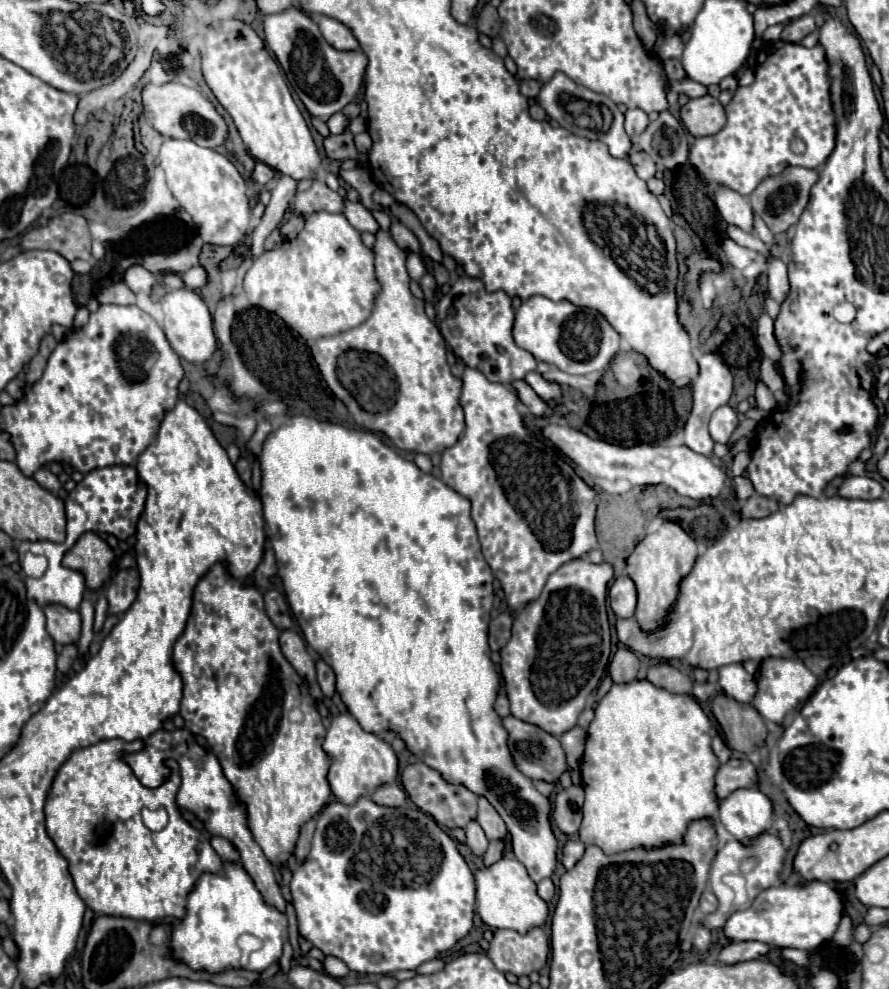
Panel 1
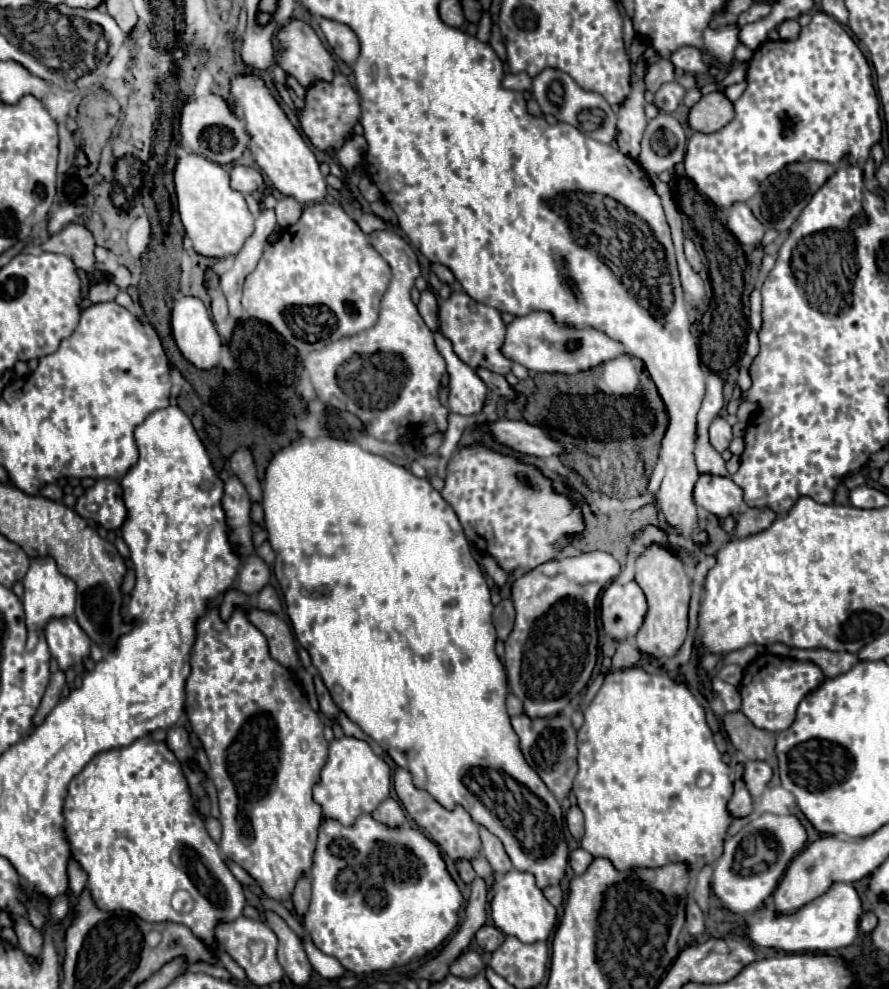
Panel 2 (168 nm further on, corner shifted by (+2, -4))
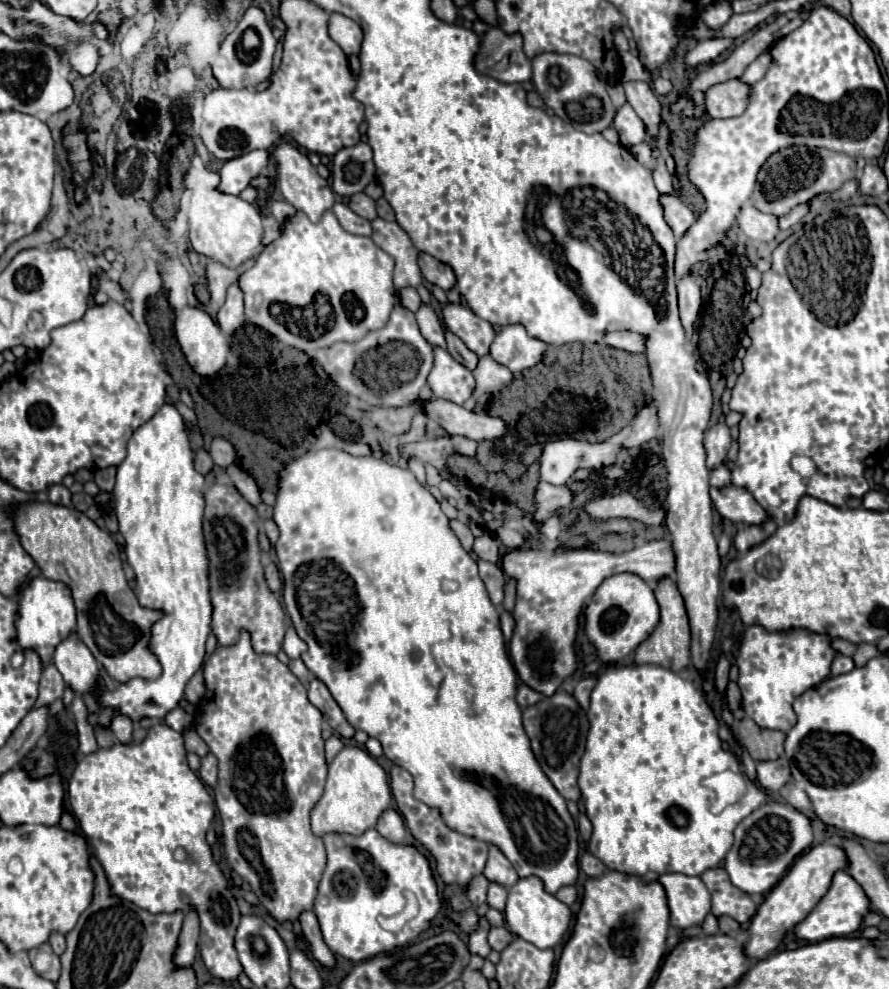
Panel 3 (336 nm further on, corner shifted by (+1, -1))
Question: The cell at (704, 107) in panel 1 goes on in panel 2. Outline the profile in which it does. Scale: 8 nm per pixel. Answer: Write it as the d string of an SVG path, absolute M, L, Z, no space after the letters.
M710 92L690 108L688 122L698 132L716 132L734 118L734 106L724 92Z

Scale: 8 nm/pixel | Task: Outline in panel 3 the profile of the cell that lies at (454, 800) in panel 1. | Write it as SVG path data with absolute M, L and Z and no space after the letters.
M393 767L391 769L391 791L393 791L393 797L397 801L399 813L403 813L403 819L405 819L407 827L411 829L413 837L417 841L421 841L427 847L427 851L435 857L437 871L447 885L451 885L451 883L467 885L473 875L483 871L485 861L487 861L487 847L489 845L485 841L479 841L475 837L469 837L469 835L463 835L463 833L457 833L457 831L449 829L445 825L439 809L433 809L433 807L417 801L413 797L413 777L403 767Z

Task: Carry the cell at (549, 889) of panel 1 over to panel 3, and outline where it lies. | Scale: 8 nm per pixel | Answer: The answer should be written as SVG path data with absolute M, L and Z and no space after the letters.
M569 885L569 887L561 887L561 889L555 893L555 897L557 897L559 901L563 901L565 905L573 905L575 899L577 899L577 889L575 889L573 885Z

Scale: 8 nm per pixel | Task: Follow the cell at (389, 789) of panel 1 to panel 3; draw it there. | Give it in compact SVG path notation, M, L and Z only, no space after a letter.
M389 807L381 813L379 821L377 821L377 827L375 827L383 837L387 837L389 841L395 841L395 843L403 843L405 839L405 823L403 823L403 817L397 809Z

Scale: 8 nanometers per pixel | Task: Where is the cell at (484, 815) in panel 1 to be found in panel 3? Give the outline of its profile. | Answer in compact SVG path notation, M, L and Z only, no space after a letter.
M489 845L489 859L487 859L483 875L489 881L495 881L495 883L499 883L503 887L511 887L519 879L519 875L515 873L513 865L509 863L509 859L495 845Z

